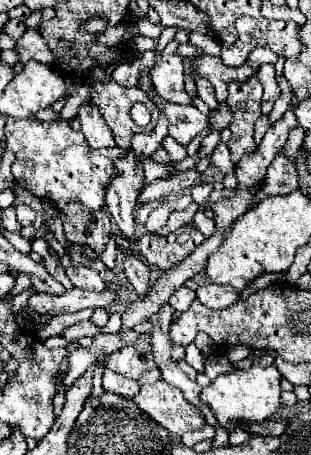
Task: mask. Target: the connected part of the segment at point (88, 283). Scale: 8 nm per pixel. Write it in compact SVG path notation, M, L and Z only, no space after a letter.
M70 264L66 268L66 276L72 280L74 286L84 288L84 290L102 292L106 288L100 274L96 270L92 270L92 268L88 268L88 266L82 266L82 264Z

